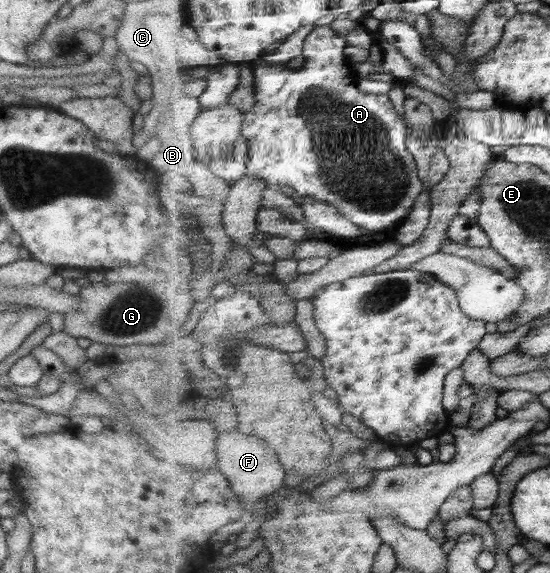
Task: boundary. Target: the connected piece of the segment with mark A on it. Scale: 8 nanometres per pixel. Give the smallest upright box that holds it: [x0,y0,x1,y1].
[242,25,425,232]

